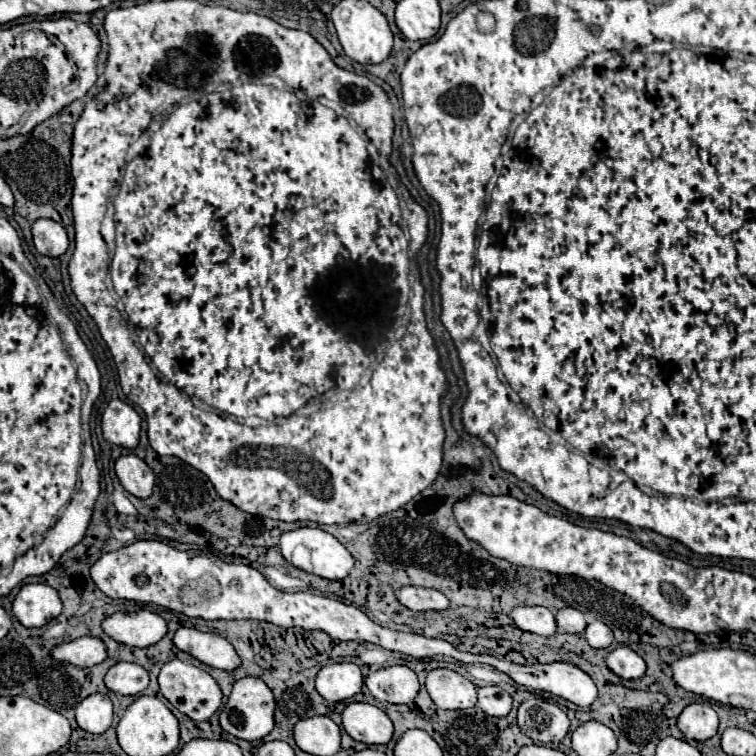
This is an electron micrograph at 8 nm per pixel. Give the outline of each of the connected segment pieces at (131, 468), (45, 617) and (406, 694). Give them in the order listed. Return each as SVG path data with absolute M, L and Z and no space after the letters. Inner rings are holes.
M135 455L119 457L115 463L115 473L127 493L131 493L139 499L147 499L153 493L155 473L139 457L135 457Z
M23 585L13 601L13 615L25 627L43 627L61 613L61 599L49 585Z
M405 665L373 671L365 677L365 685L375 699L385 703L413 703L419 693L417 675Z

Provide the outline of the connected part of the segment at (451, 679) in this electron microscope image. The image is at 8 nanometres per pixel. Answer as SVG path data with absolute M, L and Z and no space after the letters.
M435 669L425 683L439 709L469 709L477 703L477 687L451 669Z

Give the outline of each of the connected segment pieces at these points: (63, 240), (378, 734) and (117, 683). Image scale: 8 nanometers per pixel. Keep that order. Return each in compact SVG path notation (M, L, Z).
M41 219L33 223L33 243L37 251L47 257L59 257L69 247L65 229L57 221L49 221L49 219Z
M349 703L343 711L343 727L355 741L365 745L385 745L393 737L391 719L369 703Z
M115 663L107 675L105 685L117 695L137 695L149 685L149 673L137 663Z

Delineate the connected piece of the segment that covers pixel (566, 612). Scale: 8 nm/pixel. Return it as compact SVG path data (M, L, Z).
M573 607L559 609L555 613L555 621L557 621L557 629L565 631L565 633L583 633L583 629L587 625L583 613L573 609Z

